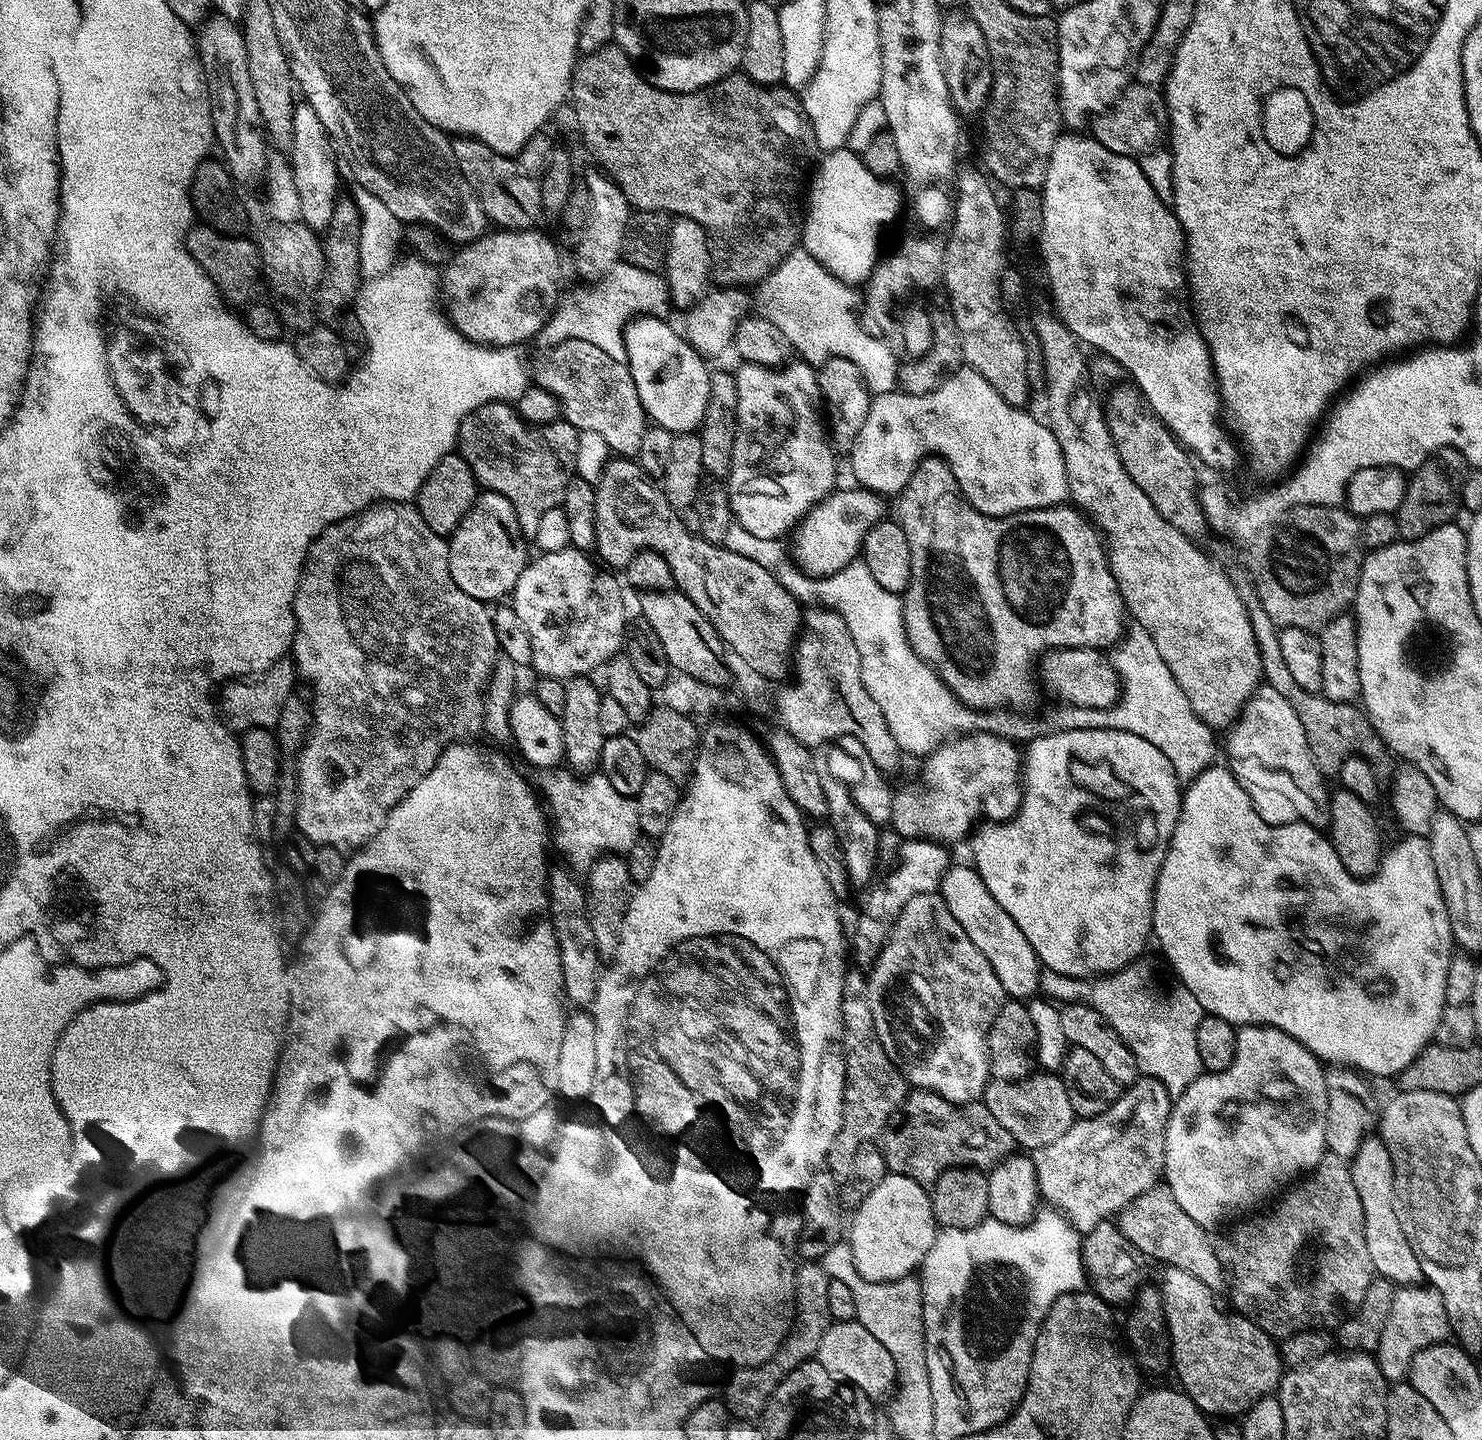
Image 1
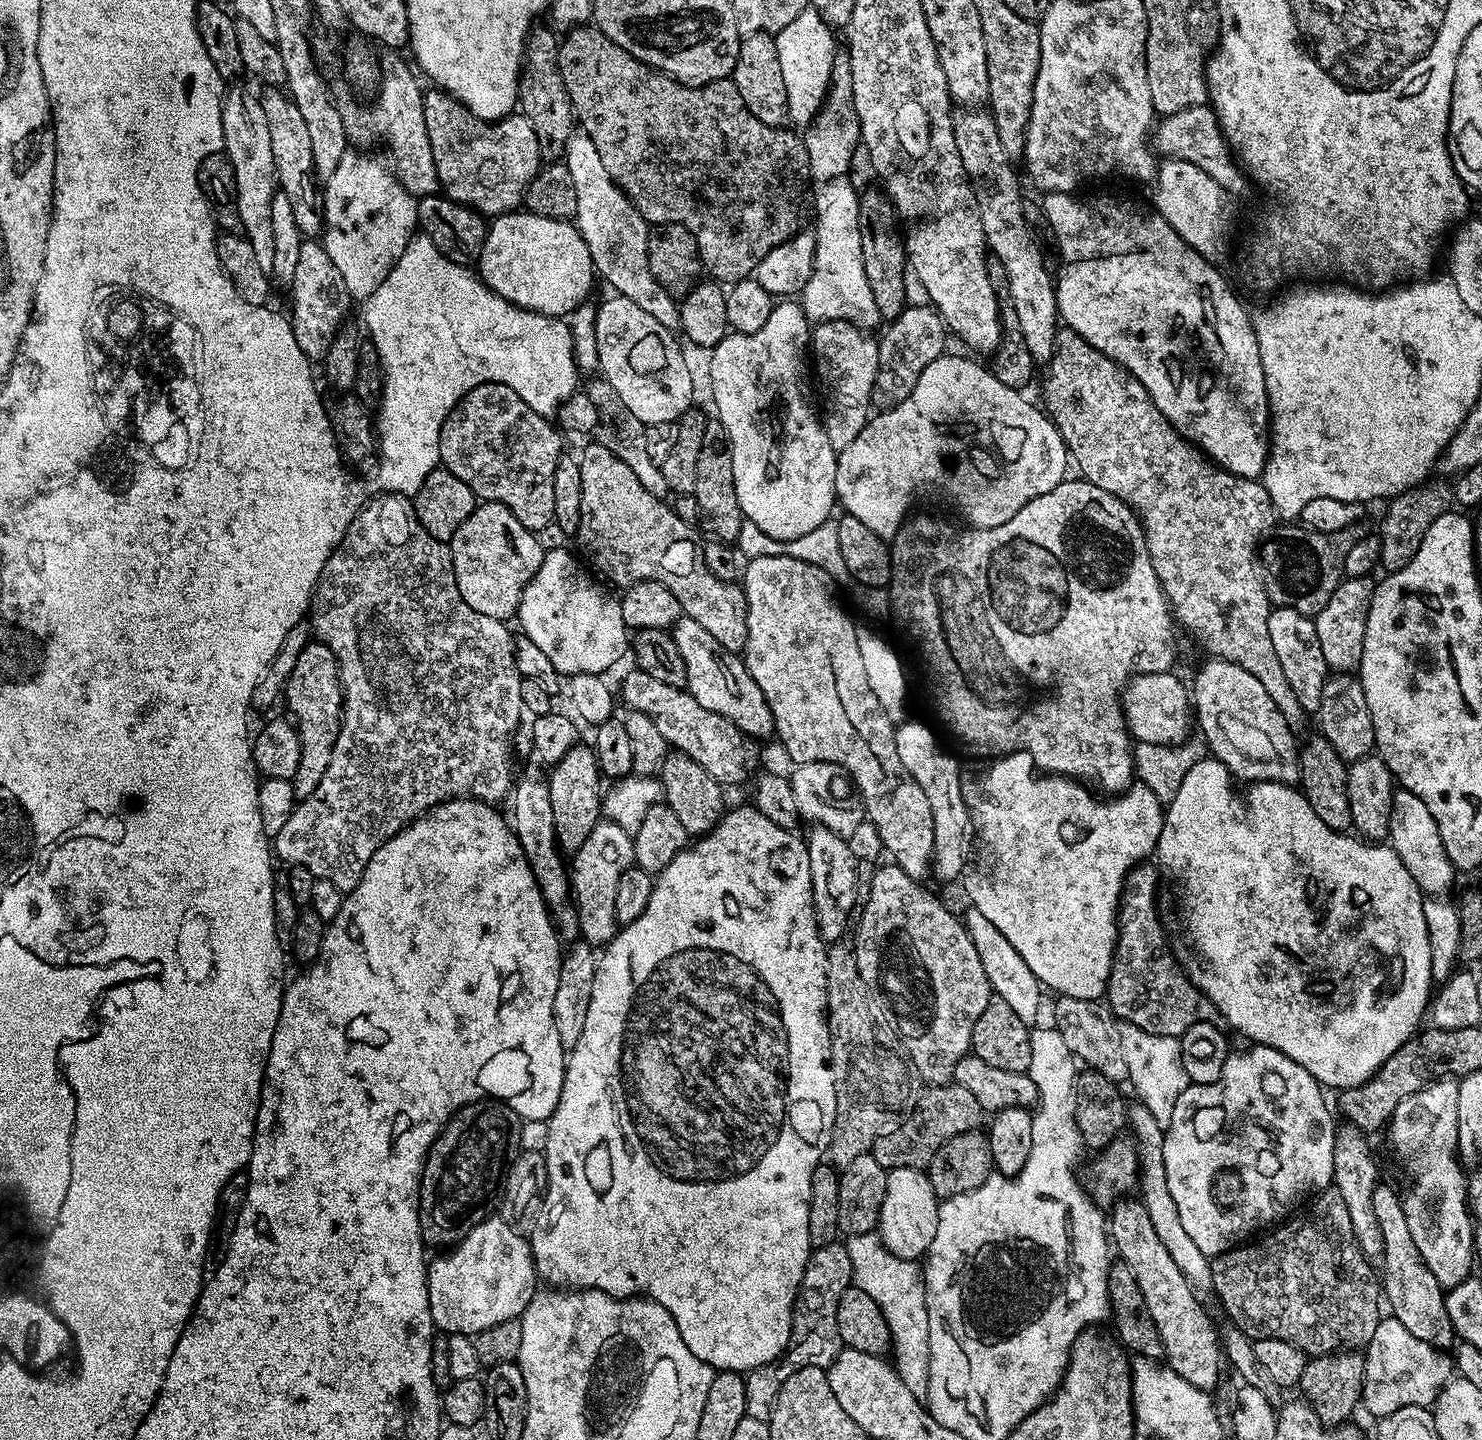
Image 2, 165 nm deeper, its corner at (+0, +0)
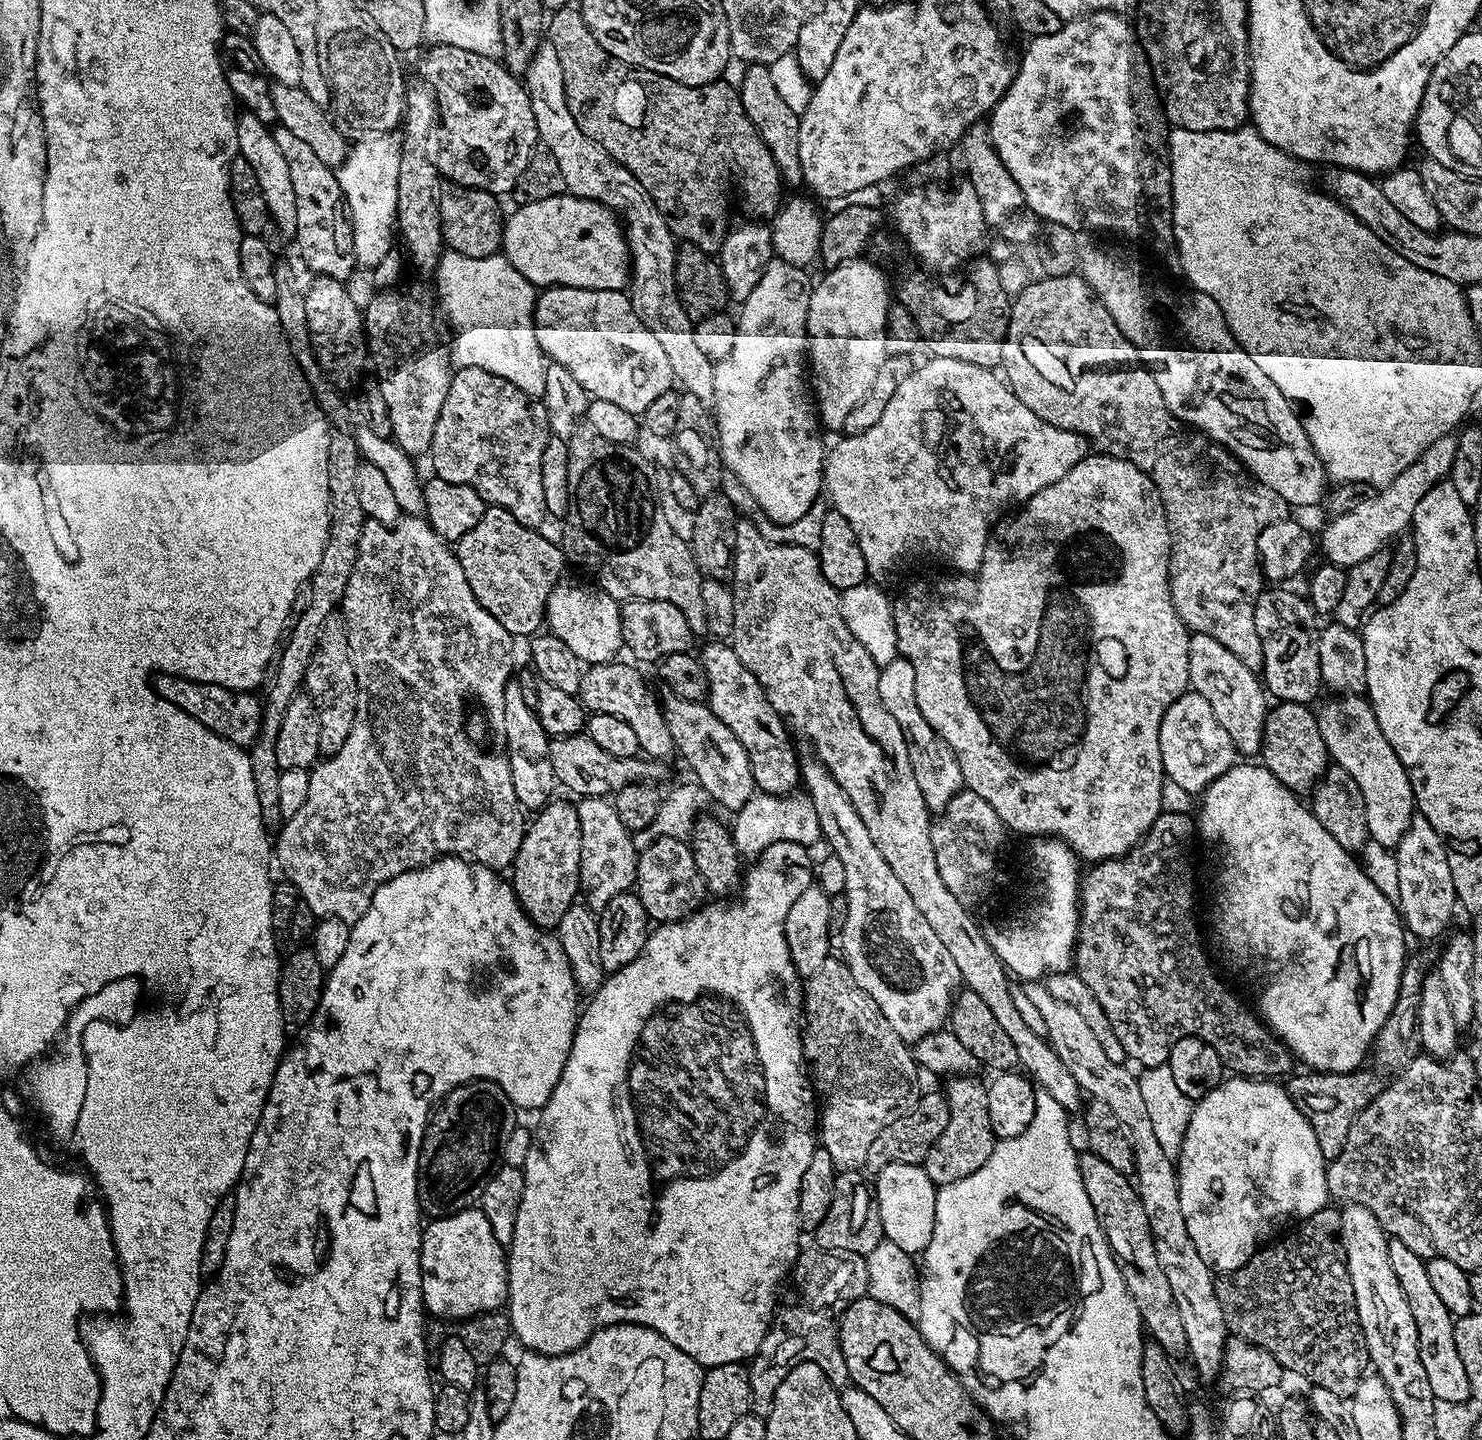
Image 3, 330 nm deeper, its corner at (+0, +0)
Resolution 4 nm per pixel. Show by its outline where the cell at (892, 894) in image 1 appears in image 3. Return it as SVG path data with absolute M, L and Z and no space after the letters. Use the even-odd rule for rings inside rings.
M903 658L883 665L878 678L878 694L882 698L882 706L890 710L894 722L898 722L902 730L910 766L914 770L914 778L918 782L918 790L922 790L924 801L929 809L943 809L961 791L964 779L954 750L950 750L950 746L933 730L930 722L922 718L922 710L918 710L918 698L914 694L914 666L910 666L910 662Z

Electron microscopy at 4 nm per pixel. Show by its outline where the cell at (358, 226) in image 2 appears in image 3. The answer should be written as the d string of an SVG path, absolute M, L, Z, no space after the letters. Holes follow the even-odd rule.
M396 130L357 139L349 149L348 156L335 171L339 188L343 192L343 203L352 224L352 237L357 265L368 270L375 269L382 258L393 251L396 238L396 216L398 200L398 173L401 166L401 142L403 135Z

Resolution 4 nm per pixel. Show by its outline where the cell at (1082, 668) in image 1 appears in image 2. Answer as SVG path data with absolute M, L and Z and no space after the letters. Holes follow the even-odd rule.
M1175 671L1145 672L1128 681L1122 693L1122 707L1126 727L1142 744L1177 745L1189 735L1188 723L1194 720L1194 708L1190 703L1190 692L1175 676Z

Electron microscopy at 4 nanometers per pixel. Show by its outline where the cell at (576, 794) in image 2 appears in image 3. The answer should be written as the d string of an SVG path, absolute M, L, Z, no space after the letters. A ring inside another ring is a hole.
M553 798L531 817L524 837L510 865L510 883L522 910L537 928L555 930L562 914L577 903L581 895L579 868L582 862L582 828L575 803Z

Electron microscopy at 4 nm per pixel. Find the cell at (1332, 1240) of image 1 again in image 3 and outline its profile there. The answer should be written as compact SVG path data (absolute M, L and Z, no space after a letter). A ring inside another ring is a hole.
M1327 1206L1305 1218L1296 1227L1284 1238L1261 1247L1238 1269L1221 1273L1215 1279L1218 1304L1228 1331L1235 1339L1262 1346L1268 1353L1274 1354L1274 1358L1278 1358L1289 1373L1297 1372L1305 1376L1309 1385L1351 1398L1354 1390L1358 1390L1358 1382L1366 1375L1370 1361L1365 1334L1358 1318L1353 1283L1349 1278L1348 1260L1338 1237L1341 1214L1337 1207Z

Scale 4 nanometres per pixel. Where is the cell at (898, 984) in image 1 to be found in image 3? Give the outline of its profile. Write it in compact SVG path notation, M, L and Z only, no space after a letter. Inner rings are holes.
M815 754L801 755L799 761L800 784L818 814L823 843L829 844L830 852L842 862L845 871L842 903L846 926L838 934L844 947L844 963L854 974L854 982L878 1002L886 1022L905 1042L941 1031L949 1023L952 1002L962 984L958 965L934 934L930 922L922 918L922 910L914 906L914 898L906 894L906 886L886 866L882 850L874 846L866 822L858 818L854 802L846 798L846 790L838 786L834 774Z

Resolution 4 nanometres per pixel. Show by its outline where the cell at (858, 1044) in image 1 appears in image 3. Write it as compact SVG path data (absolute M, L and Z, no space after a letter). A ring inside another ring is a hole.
M829 958L826 962L822 962L822 966L818 966L818 970L814 970L814 974L807 977L806 983L803 985L802 1039L804 1058L810 1065L810 1080L814 1085L814 1092L818 1097L820 1107L818 1112L819 1143L826 1150L826 1154L830 1154L837 1170L863 1169L867 1165L870 1145L874 1143L874 1138L878 1138L878 1134L882 1134L882 1130L886 1130L886 1126L890 1126L890 1122L898 1122L898 1118L902 1118L907 1112L914 1110L914 1106L921 1098L920 1076L922 1077L922 1072L916 1063L916 1057L913 1056L911 1047L896 1033L894 1026L890 1026L890 1022L886 1022L886 1014L882 1014L882 1010L878 1010L878 1002L874 1002L874 998L870 998L870 994L866 994L866 990L862 990L862 986L858 986L858 982L854 982L854 974L850 974L847 964L840 958Z

